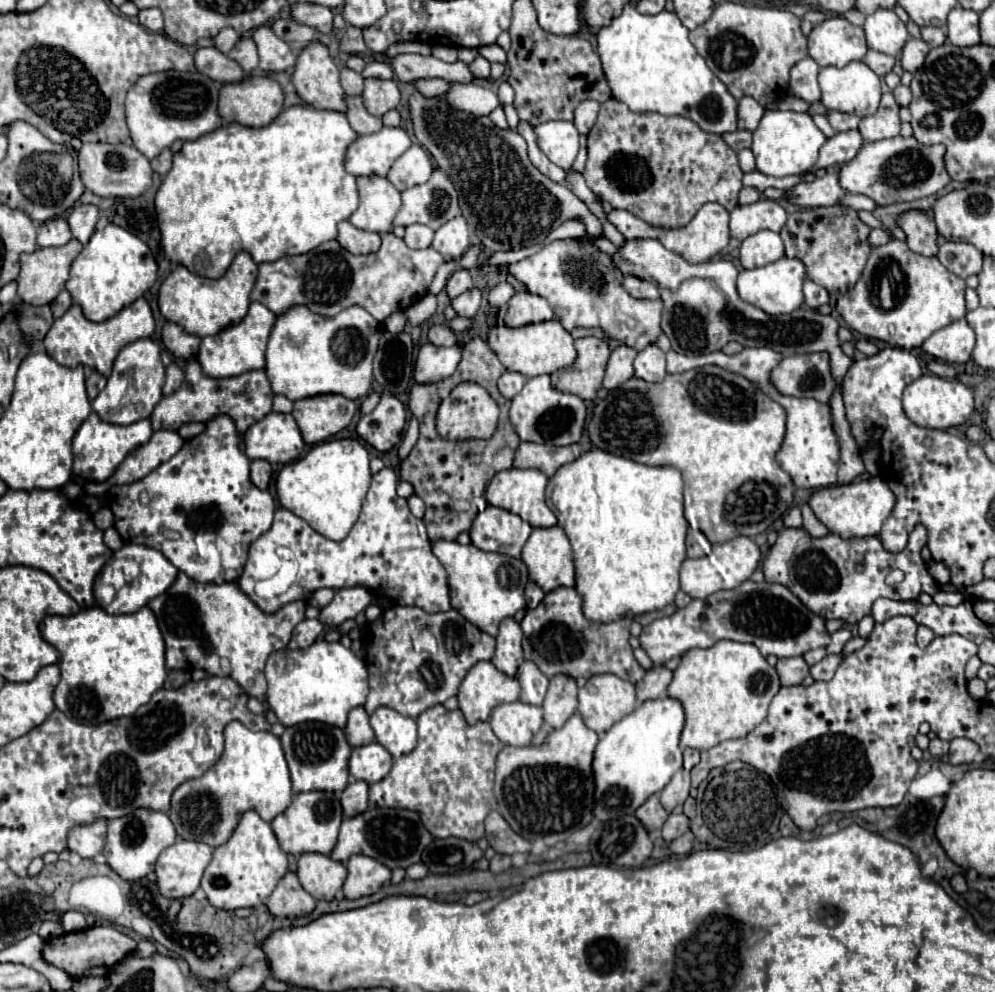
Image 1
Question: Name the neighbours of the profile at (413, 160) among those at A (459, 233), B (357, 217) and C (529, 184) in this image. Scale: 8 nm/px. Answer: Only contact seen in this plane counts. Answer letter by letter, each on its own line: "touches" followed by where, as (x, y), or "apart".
A: apart
B: touches (393, 185)
C: touches (428, 153)

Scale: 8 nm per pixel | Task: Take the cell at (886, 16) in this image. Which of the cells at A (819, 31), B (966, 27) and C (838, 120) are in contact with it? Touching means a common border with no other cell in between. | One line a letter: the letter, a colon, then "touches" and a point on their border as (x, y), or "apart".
A: touches (865, 36)
B: apart
C: apart

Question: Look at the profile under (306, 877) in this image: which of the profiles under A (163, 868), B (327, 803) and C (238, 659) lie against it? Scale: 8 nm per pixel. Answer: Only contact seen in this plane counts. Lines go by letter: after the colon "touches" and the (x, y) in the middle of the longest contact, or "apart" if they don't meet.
A: apart
B: touches (312, 852)
C: apart

